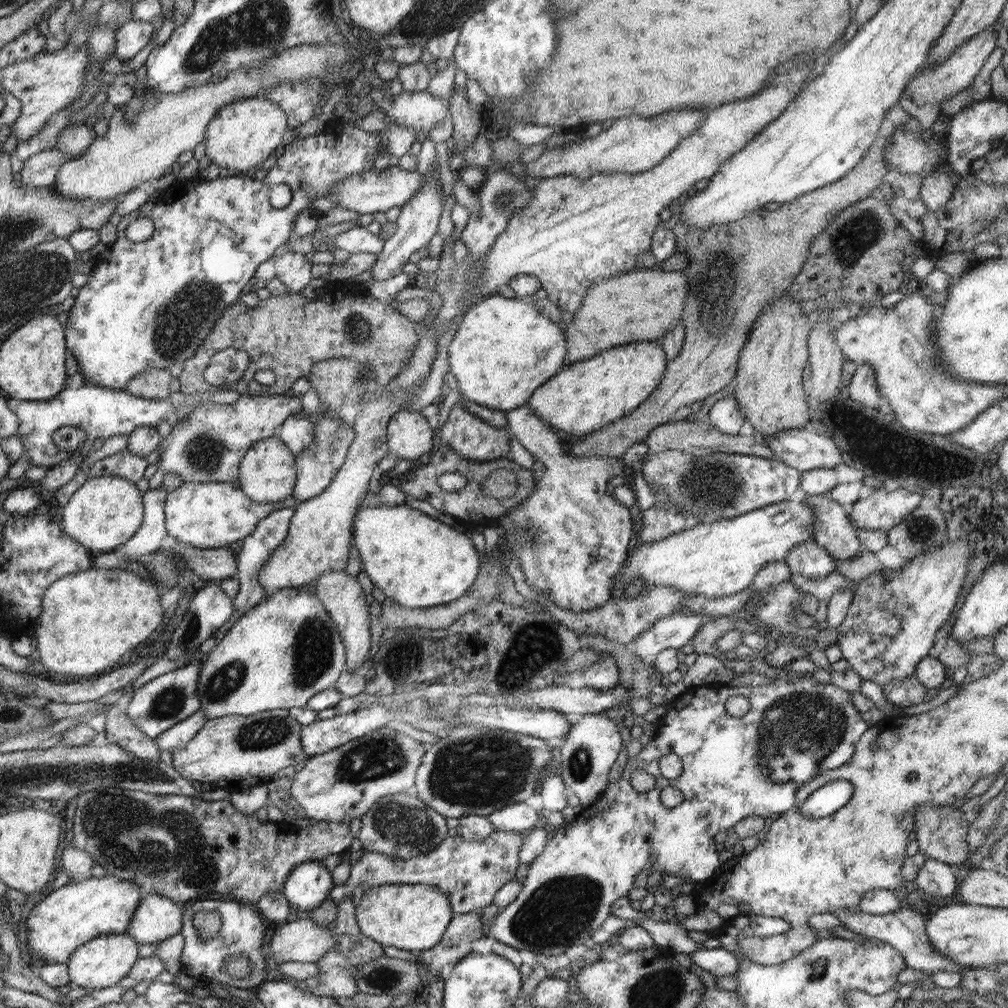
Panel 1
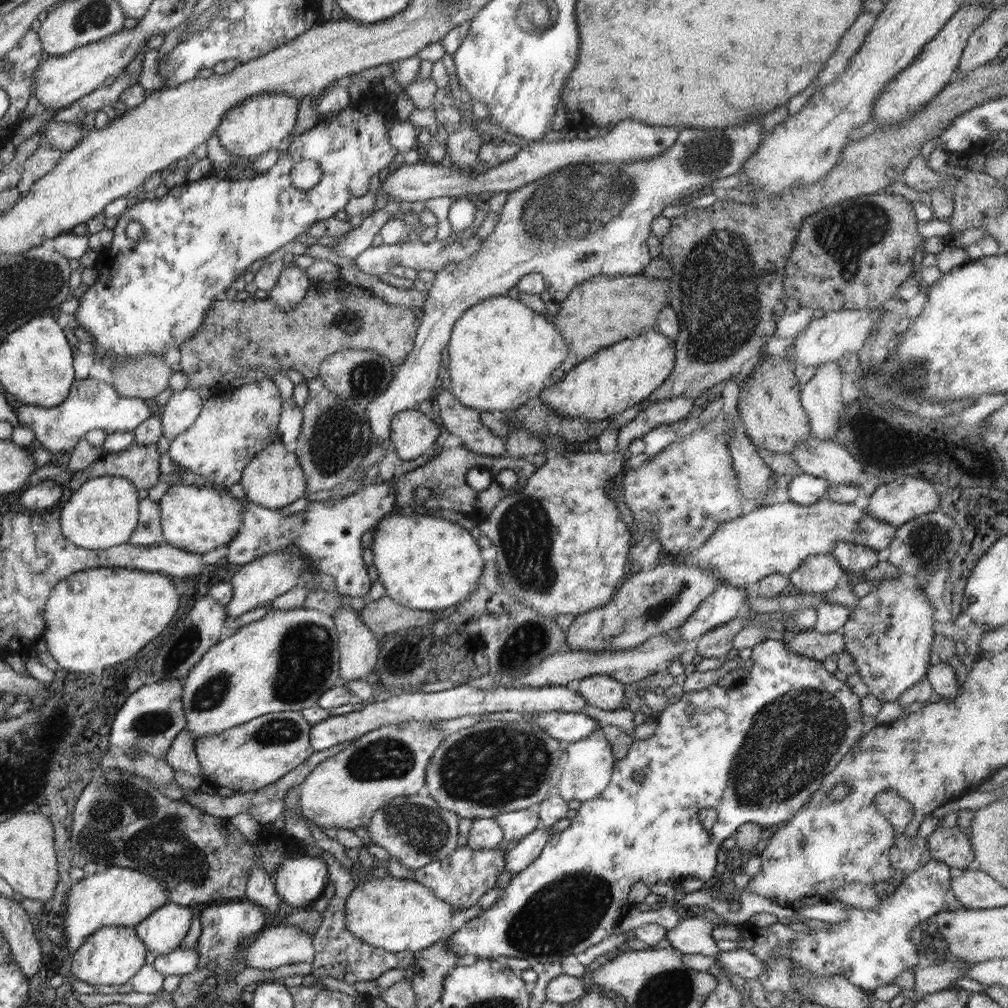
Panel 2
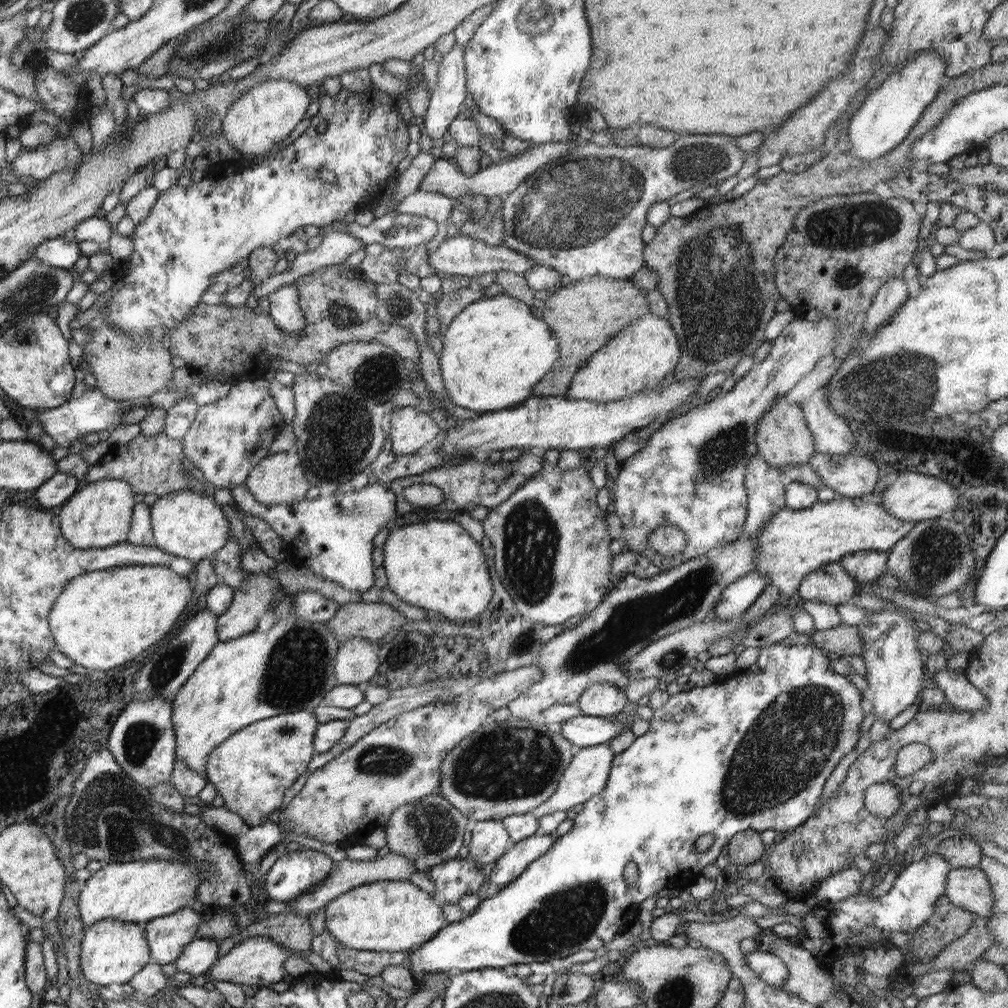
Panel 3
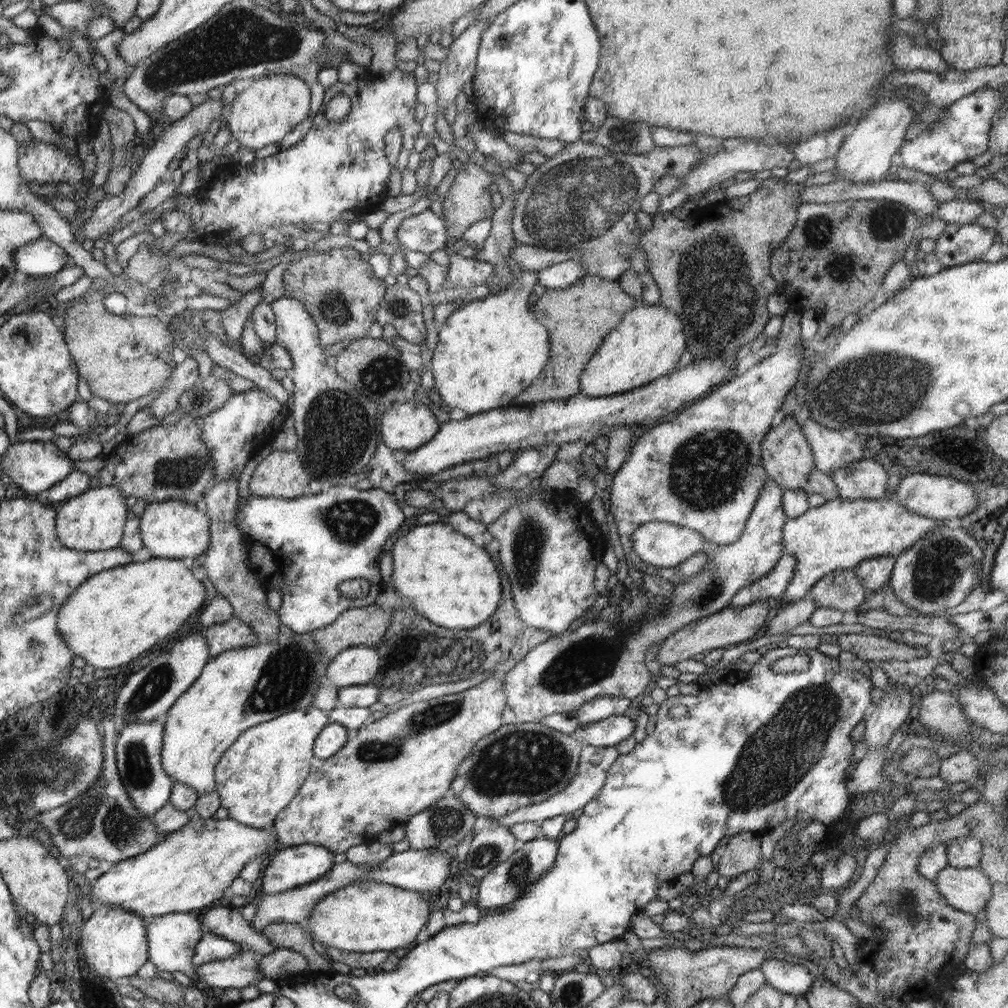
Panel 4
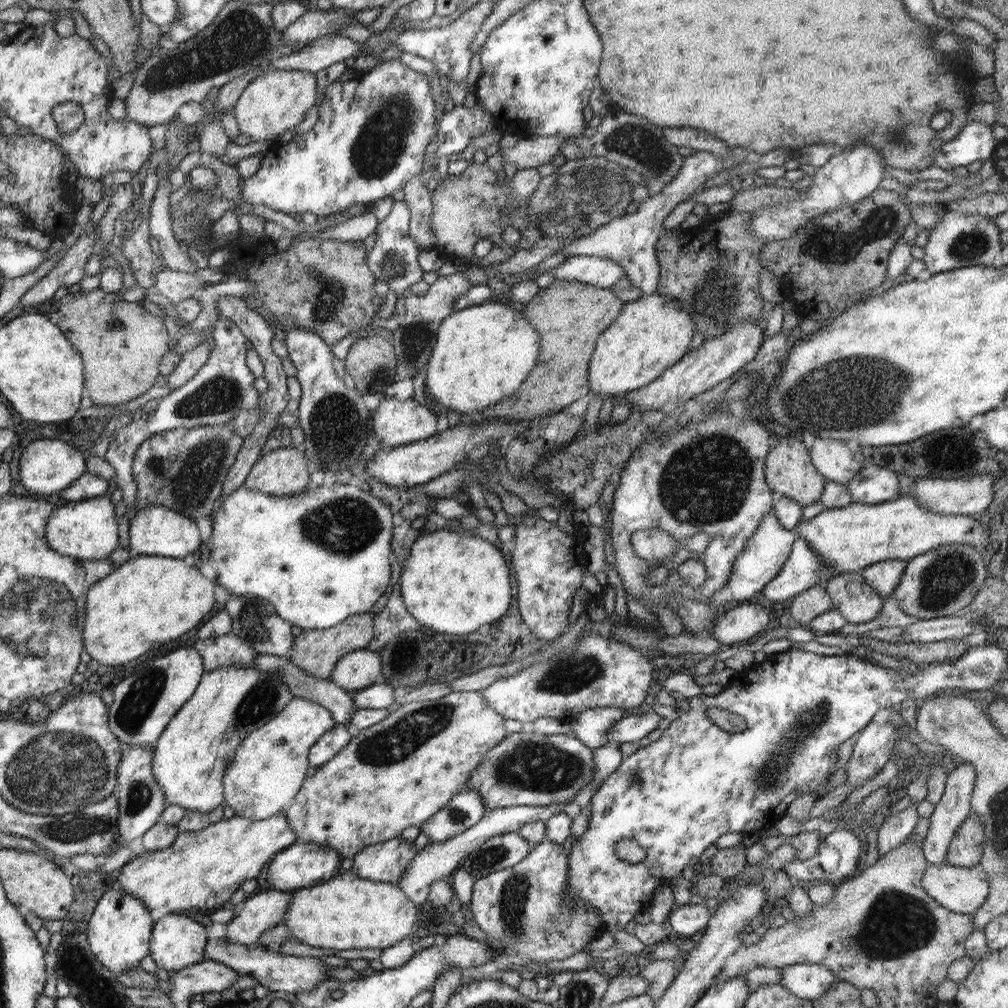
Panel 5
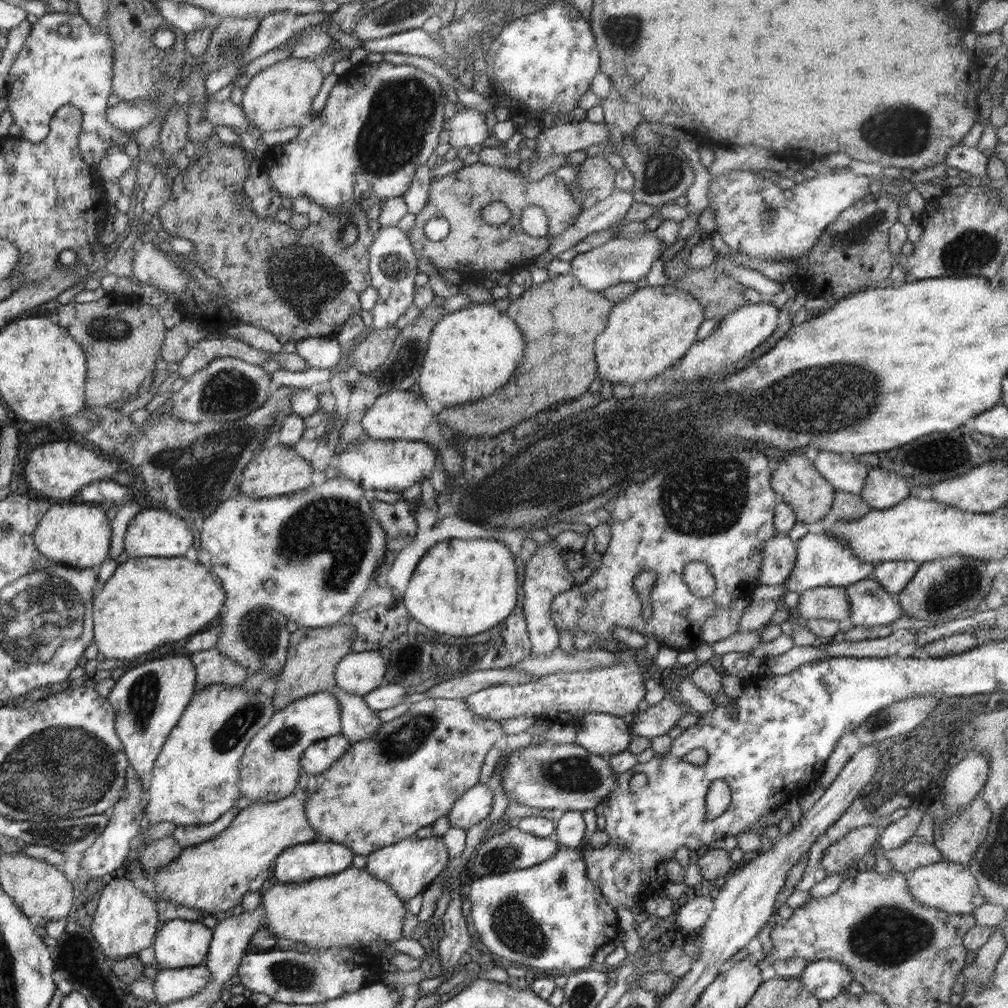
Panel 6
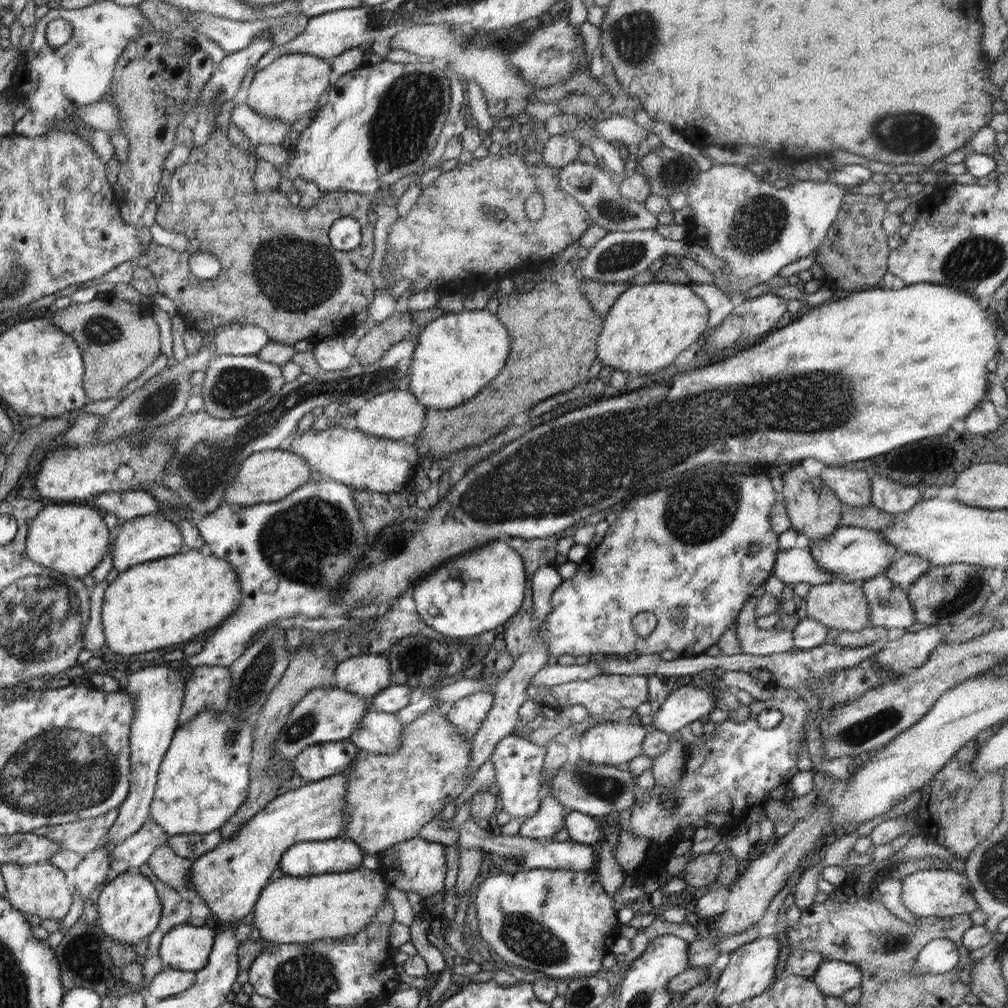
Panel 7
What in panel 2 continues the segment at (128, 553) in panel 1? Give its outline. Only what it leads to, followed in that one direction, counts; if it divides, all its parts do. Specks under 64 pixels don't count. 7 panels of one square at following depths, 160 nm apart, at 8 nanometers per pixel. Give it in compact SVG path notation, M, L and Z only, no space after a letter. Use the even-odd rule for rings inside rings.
M142 499L142 528L134 533L134 540L129 540L134 546L156 546L166 542L161 527L160 502Z

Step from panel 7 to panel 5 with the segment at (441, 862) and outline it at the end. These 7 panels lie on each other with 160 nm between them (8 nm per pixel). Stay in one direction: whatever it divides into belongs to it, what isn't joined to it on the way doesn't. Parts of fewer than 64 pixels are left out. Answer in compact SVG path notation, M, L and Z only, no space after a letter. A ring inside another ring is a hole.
M398 836L357 852L351 858L351 871L364 880L397 885L406 865L413 861L412 858L418 851L421 850L416 850L414 842Z

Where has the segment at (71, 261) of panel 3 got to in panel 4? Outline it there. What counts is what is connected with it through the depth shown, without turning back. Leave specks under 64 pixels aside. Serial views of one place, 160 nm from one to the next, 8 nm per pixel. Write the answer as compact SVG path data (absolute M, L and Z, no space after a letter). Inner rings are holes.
M42 236L15 252L14 266L21 277L55 276L66 267L69 258L64 248Z

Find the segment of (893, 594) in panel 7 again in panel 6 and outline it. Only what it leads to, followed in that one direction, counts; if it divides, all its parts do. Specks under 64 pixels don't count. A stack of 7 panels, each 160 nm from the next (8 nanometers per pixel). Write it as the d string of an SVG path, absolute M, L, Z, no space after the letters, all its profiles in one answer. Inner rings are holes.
M871 577L845 586L850 601L851 626L890 626L904 610L878 581Z

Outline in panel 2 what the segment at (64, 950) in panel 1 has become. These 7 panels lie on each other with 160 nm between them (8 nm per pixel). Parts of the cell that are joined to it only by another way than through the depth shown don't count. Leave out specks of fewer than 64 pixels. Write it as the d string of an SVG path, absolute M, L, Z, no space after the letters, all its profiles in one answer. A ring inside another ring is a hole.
M118 866L99 869L97 873L85 876L80 881L72 881L70 892L65 898L62 926L67 949L75 953L93 932L102 927L135 928L158 907L169 901L166 887L162 881L146 872Z

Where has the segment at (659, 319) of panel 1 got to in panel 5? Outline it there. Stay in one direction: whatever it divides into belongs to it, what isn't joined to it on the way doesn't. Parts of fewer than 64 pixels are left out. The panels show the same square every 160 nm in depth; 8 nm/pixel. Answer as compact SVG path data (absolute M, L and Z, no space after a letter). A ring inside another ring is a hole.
M555 280L546 288L540 288L526 305L522 314L540 332L540 358L534 372L518 388L518 392L506 397L492 407L476 414L482 420L503 421L532 420L566 410L568 406L591 394L588 380L588 364L596 346L596 340L620 314L624 301L609 288L600 288L578 281Z

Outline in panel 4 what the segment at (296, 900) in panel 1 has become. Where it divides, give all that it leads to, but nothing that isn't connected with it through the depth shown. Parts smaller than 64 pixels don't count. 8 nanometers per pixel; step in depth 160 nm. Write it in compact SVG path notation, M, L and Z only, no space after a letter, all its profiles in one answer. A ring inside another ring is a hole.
M316 844L281 848L262 871L265 895L274 895L321 879L333 866L334 855Z

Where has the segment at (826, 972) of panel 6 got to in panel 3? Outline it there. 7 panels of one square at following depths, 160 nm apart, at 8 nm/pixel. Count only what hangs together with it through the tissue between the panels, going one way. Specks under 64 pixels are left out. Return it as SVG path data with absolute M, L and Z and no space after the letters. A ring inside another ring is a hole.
M753 951L745 955L745 961L766 984L780 987L788 976L785 962L769 951Z

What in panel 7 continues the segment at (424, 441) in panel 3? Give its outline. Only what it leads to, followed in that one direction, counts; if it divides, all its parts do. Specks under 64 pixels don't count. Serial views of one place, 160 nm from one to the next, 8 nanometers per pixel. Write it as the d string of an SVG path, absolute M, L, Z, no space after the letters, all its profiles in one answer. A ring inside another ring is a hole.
M403 385L365 401L356 412L353 412L353 416L357 422L357 430L368 436L414 441L419 438L425 427L426 410L428 408L419 403L418 399Z

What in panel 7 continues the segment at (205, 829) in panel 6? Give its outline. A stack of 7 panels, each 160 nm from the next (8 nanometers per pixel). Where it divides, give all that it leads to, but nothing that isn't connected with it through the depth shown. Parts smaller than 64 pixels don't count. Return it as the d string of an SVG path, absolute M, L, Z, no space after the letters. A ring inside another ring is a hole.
M220 829L209 832L208 834L177 834L172 835L167 840L170 848L177 855L189 858L193 861L195 858L214 850L223 838L221 837Z

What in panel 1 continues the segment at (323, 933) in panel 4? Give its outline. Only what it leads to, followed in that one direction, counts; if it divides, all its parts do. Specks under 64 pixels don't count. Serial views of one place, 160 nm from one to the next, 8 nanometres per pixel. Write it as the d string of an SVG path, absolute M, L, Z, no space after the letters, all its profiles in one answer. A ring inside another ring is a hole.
M386 884L372 887L355 907L361 931L379 942L409 951L427 951L436 946L448 928L454 912L440 890L424 884Z

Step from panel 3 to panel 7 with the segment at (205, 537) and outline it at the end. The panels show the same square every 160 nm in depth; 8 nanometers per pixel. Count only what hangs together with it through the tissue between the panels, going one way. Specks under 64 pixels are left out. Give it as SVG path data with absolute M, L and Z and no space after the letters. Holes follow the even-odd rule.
M149 514L123 521L114 539L113 565L118 572L158 559L166 559L180 553L184 546L182 533L176 523L162 515Z

